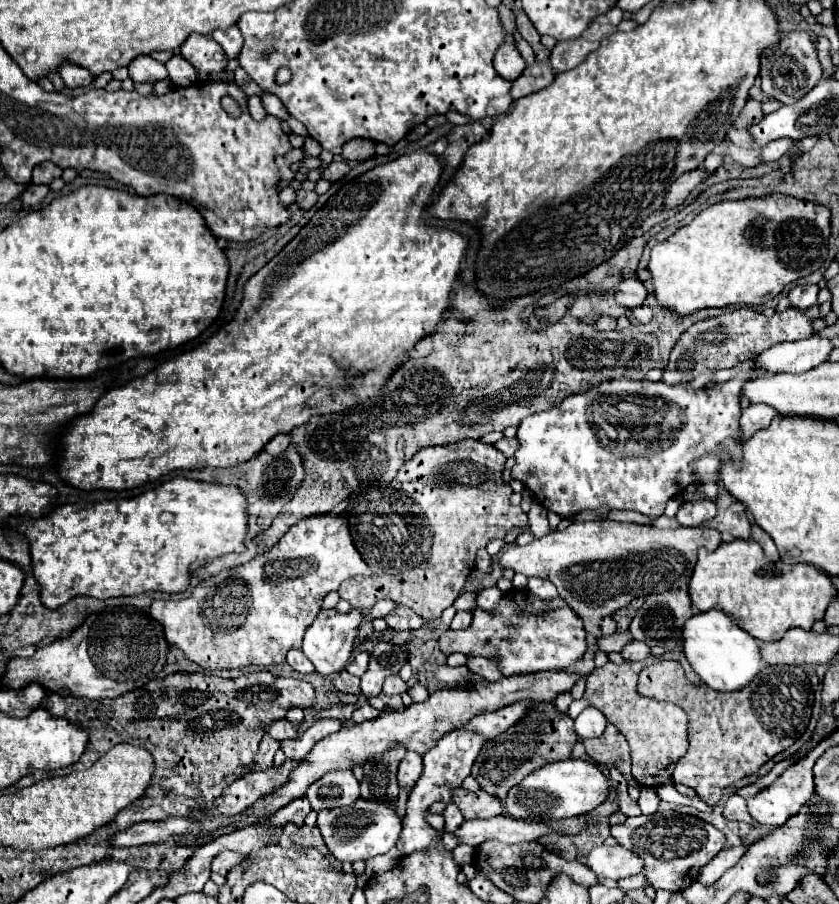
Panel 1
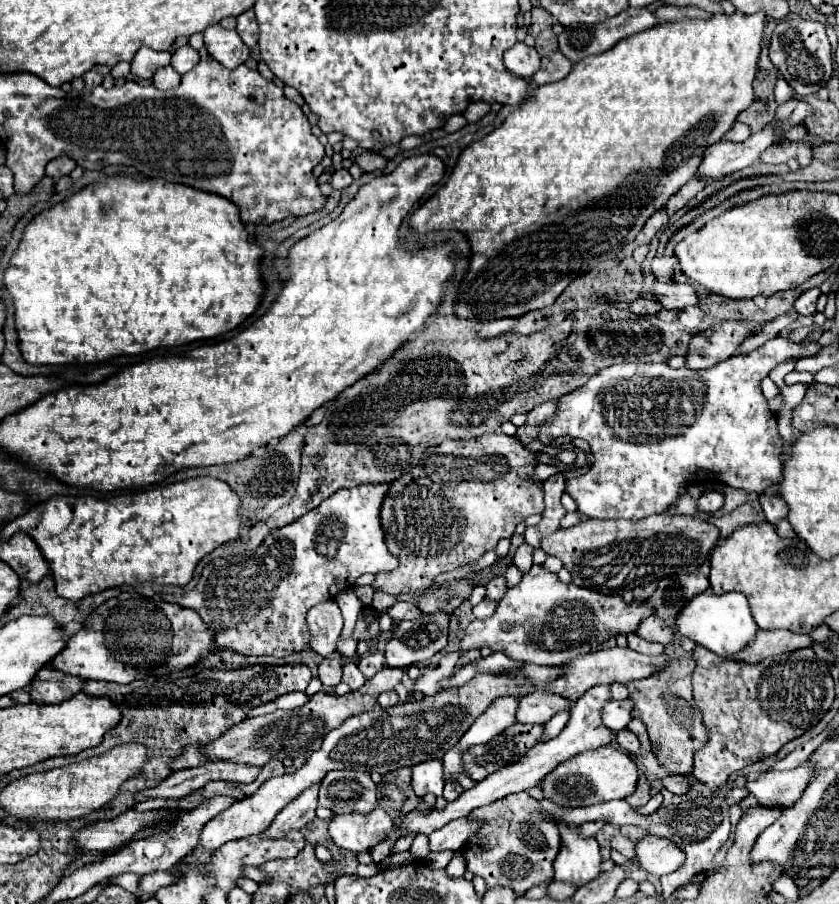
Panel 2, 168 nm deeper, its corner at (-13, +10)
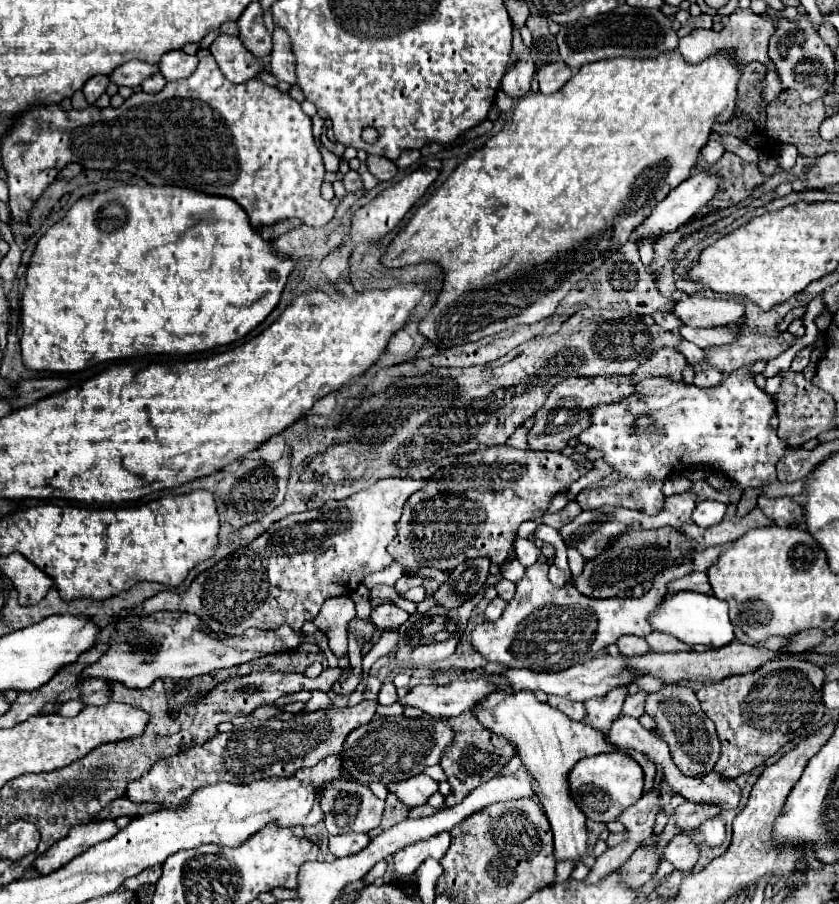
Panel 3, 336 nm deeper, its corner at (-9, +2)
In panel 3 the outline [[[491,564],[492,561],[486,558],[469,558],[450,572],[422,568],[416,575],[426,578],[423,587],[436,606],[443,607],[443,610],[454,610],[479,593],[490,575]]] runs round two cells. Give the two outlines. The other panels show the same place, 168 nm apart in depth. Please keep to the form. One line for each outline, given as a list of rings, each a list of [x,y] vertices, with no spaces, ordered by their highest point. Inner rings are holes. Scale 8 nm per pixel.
[[[469,558],[466,563],[448,572],[446,581],[432,593],[431,598],[436,606],[443,607],[443,610],[454,610],[473,599],[490,575],[491,564],[492,561],[486,558]]]
[[[422,568],[420,572],[416,572],[416,575],[426,578],[423,587],[427,591],[426,595],[430,597],[432,593],[435,593],[436,588],[440,587],[440,584],[443,584],[448,578],[448,572],[435,570],[434,568]]]

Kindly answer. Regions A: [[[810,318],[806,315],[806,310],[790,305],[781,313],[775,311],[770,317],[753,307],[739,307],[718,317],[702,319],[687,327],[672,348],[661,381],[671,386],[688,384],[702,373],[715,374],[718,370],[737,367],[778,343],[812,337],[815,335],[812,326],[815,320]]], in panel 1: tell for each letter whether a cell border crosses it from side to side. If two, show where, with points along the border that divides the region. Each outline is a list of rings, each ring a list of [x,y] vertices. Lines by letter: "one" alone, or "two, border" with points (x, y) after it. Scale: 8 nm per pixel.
A: one

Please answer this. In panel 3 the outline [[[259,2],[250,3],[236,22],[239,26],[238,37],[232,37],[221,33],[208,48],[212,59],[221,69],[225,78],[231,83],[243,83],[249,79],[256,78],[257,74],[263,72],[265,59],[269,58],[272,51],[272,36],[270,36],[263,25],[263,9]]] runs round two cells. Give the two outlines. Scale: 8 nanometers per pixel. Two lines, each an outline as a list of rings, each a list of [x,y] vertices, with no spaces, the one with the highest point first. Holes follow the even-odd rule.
[[[259,2],[250,3],[236,22],[239,26],[238,39],[254,57],[269,58],[272,51],[272,36],[263,25],[263,9]]]
[[[221,33],[208,48],[212,59],[231,83],[243,83],[263,72],[265,59],[258,59],[243,46],[238,37]]]

